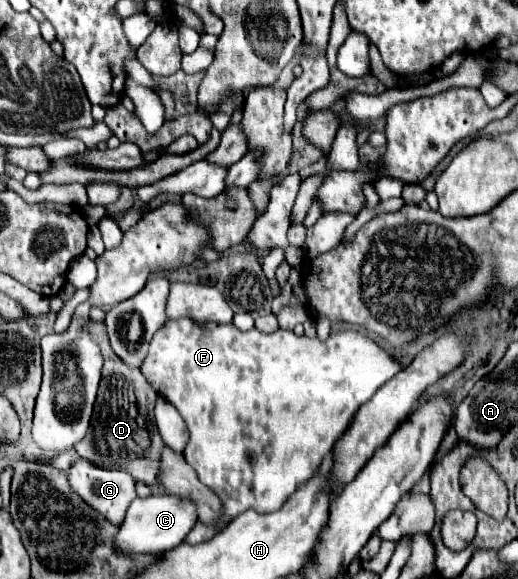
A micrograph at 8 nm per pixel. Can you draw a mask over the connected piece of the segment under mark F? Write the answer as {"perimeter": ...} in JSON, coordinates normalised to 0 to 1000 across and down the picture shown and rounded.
{"perimeter":[[[340,549],[340,553],[320,553],[320,560],[297,577],[297,584],[290,587],[290,604],[286,604],[286,615],[278,618],[274,632],[270,632],[278,653],[286,656],[286,663],[309,680],[309,684],[320,684],[347,712],[347,718],[355,722],[359,736],[363,736],[363,763],[359,763],[359,774],[355,774],[355,791],[359,798],[378,812],[382,826],[390,836],[398,836],[425,864],[429,864],[429,895],[421,895],[409,905],[394,905],[394,902],[378,902],[375,912],[367,915],[367,922],[359,926],[359,936],[367,940],[382,940],[382,936],[394,936],[394,933],[405,933],[413,929],[413,922],[421,922],[432,905],[444,905],[463,884],[471,881],[494,881],[502,888],[514,888],[514,884],[529,884],[537,881],[552,860],[587,832],[595,832],[614,812],[618,812],[618,801],[622,794],[641,781],[645,774],[645,763],[649,756],[672,739],[676,725],[683,722],[687,708],[710,694],[722,677],[745,663],[757,649],[764,649],[772,642],[772,632],[714,584],[707,584],[703,577],[695,573],[683,573],[683,570],[664,570],[664,573],[641,573],[633,580],[629,591],[618,591],[614,584],[591,584],[591,580],[571,580],[568,573],[560,570],[533,570],[525,577],[510,577],[494,566],[479,570],[479,573],[467,573],[459,570],[452,560],[417,560],[417,556],[378,556],[371,549]]]}

